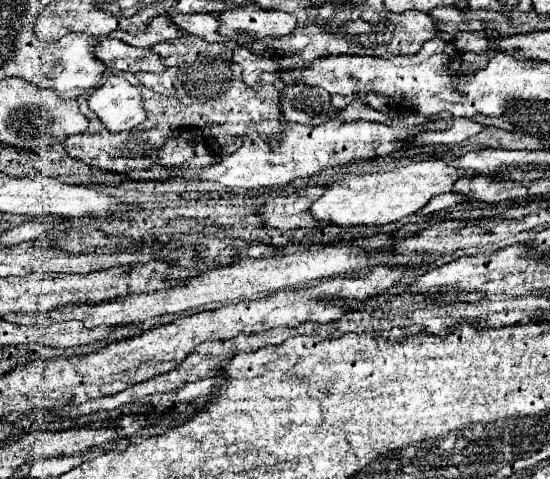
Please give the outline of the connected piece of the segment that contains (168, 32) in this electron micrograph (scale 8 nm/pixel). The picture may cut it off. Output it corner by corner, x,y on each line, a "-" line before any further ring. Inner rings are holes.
166,16
152,18
152,24
148,24
146,30
140,34
126,34
126,32
114,32
112,36
118,40
126,40
130,46
138,48
152,48
158,42
166,42
170,38
180,38
184,32
166,20

